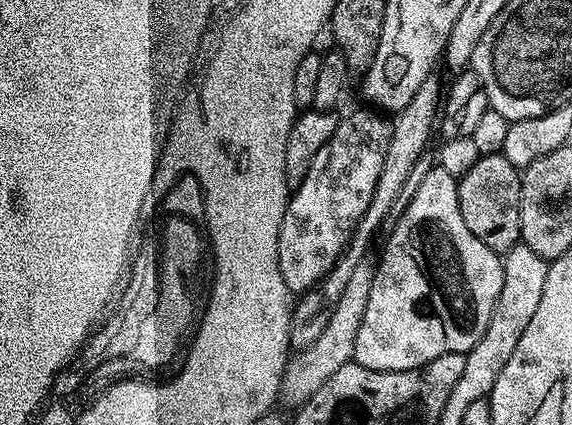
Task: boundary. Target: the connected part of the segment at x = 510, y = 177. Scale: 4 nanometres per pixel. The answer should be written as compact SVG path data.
M484 153L477 164L463 173L458 181L458 198L464 221L476 239L499 255L504 255L522 240L520 227L520 187L522 179L519 166L508 163L502 153Z

